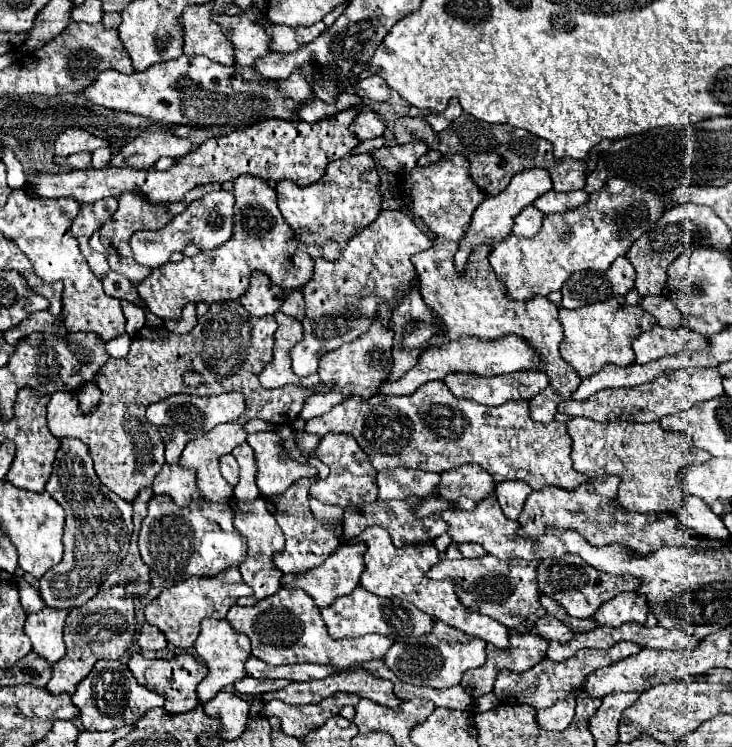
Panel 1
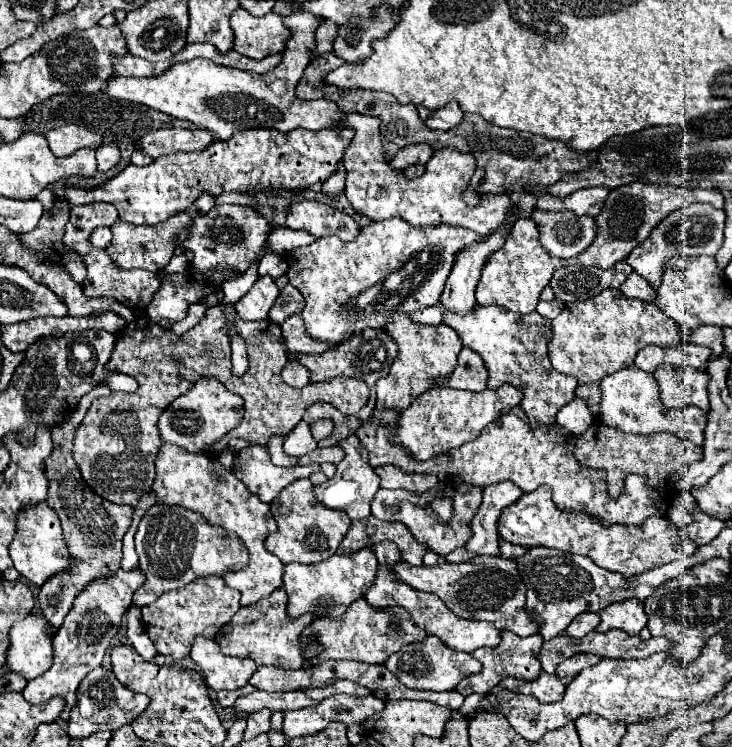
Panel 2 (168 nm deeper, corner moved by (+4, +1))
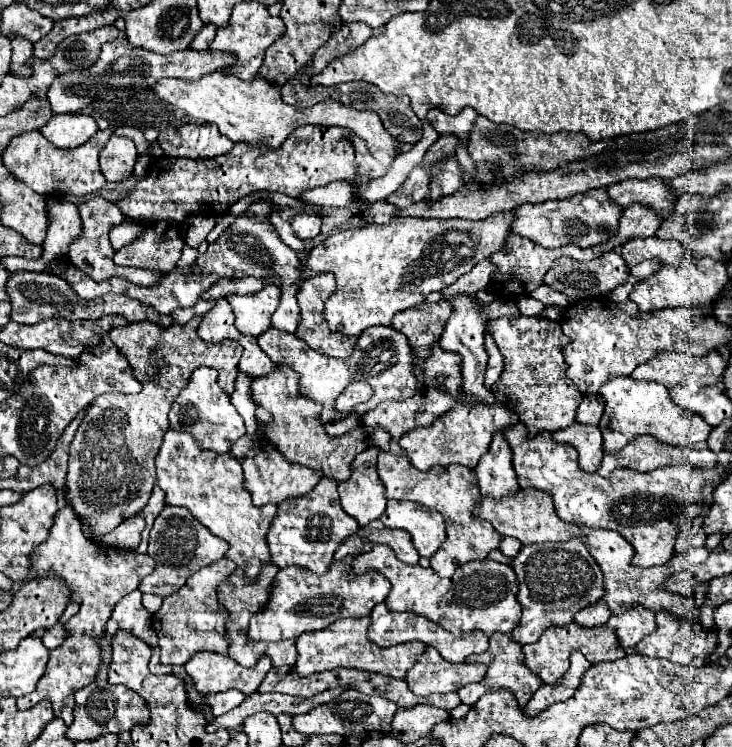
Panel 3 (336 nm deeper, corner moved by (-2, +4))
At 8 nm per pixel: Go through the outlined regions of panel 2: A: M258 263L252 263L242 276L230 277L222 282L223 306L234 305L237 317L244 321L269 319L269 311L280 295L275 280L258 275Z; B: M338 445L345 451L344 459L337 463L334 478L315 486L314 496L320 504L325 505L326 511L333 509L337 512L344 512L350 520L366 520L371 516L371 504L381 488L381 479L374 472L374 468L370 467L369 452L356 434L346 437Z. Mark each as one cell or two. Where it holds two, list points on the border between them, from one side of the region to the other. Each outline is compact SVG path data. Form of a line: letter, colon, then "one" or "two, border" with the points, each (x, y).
A: two, border (258, 276), (253, 285), (234, 305)
B: one

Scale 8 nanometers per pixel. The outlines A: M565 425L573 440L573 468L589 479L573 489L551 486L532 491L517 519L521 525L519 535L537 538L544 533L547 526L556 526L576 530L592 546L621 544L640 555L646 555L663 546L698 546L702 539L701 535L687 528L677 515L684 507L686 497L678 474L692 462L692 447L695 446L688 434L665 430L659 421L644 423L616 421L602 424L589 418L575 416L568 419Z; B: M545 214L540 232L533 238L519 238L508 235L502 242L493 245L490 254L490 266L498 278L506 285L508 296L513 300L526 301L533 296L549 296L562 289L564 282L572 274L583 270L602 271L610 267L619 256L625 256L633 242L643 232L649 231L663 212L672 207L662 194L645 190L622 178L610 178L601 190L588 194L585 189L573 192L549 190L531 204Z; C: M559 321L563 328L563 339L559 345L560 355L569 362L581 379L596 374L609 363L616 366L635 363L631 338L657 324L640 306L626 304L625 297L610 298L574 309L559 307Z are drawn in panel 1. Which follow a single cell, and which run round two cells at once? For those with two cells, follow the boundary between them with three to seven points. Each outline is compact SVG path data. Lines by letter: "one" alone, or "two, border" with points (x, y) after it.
A: two, border (589, 478), (603, 473), (616, 474), (620, 478), (617, 501), (628, 510), (676, 514)
B: two, border (589, 194), (587, 199), (580, 205), (565, 211), (547, 213), (545, 215)
C: one

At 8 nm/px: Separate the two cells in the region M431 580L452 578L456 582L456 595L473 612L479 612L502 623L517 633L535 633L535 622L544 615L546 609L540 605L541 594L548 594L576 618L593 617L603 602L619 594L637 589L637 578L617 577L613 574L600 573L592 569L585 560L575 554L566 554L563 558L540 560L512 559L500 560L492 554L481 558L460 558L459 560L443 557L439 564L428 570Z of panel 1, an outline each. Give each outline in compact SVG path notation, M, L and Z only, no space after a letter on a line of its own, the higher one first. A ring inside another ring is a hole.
M492 554L481 558L460 558L459 560L443 557L439 564L428 570L431 580L452 578L456 582L456 595L473 612L479 612L502 623L517 633L535 633L535 622L544 615L546 609L540 605L540 587L538 569L540 560L512 559L500 560Z
M566 554L563 558L542 559L538 569L538 583L541 594L555 598L570 616L580 619L593 617L603 602L619 594L633 592L638 585L637 578L600 573L575 554Z

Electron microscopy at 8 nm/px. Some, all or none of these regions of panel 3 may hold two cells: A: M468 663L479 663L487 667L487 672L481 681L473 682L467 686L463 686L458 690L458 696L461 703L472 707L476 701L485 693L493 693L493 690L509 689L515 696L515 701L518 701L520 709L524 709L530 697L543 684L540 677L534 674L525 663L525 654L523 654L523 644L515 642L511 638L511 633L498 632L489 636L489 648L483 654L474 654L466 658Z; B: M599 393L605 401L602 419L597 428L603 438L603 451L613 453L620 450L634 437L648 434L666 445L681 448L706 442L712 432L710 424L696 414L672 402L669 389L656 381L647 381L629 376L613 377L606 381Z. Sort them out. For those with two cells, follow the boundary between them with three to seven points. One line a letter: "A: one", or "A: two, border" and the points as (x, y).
A: one
B: one

